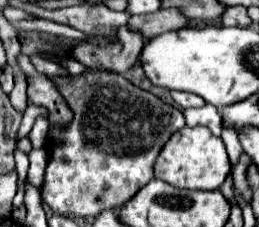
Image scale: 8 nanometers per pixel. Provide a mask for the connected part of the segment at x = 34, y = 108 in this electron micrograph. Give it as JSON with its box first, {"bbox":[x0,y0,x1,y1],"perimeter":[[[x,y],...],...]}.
{"bbox":[18,104,49,139],"perimeter":[[[29,104],[23,113],[22,121],[18,130],[18,139],[28,135],[37,117],[49,117],[49,112],[42,106]]]}

